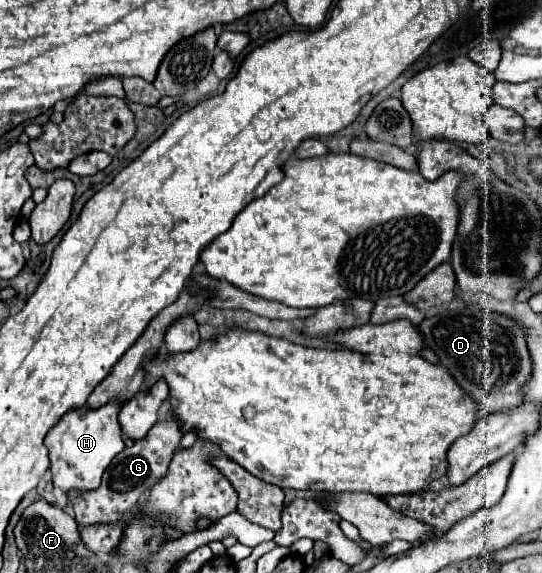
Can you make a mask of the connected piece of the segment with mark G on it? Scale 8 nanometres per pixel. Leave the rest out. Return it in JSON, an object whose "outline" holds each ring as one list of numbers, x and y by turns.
{"outline":[[170,415,166,421,158,421,146,437,138,439,132,447,126,447,116,459,108,465,102,477,102,485,94,491,68,491,68,507,74,511,78,525,96,525,96,523,116,523,126,517,126,513,138,503,140,495,150,489,158,479,166,475,172,455,176,453,182,441,182,423]]}

